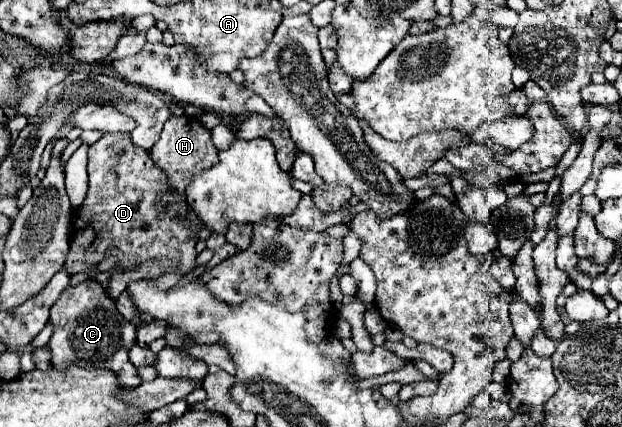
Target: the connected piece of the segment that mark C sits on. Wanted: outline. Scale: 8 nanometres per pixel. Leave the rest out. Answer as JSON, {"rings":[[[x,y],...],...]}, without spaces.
{"rings":[[[89,279],[81,285],[67,287],[51,305],[51,323],[51,363],[57,369],[65,369],[69,363],[75,363],[79,367],[105,367],[117,373],[119,385],[137,387],[143,383],[137,375],[135,365],[127,357],[129,349],[135,345],[135,325],[123,319],[123,315],[115,307],[115,301],[109,299],[109,295],[97,281]]]}

